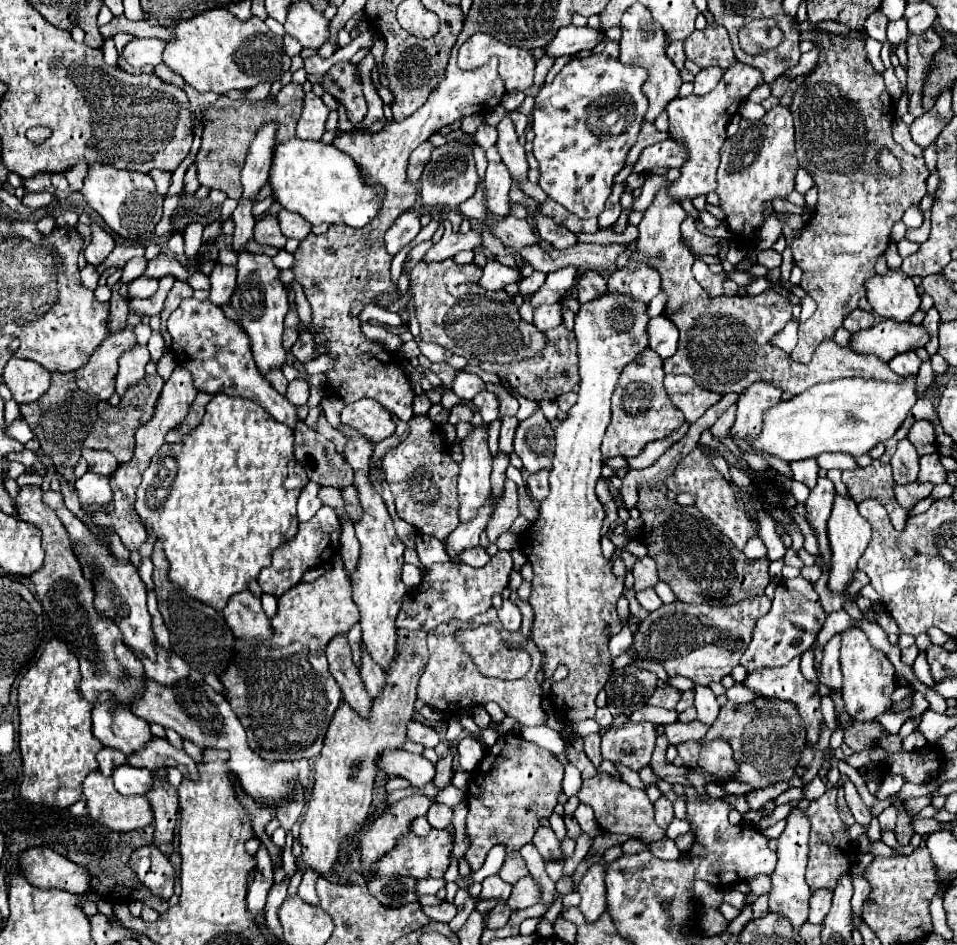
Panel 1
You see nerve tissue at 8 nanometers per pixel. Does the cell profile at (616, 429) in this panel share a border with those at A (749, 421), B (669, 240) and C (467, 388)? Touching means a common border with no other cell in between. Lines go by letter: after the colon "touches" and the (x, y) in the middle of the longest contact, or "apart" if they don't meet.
A: apart
B: touches (663, 367)
C: apart

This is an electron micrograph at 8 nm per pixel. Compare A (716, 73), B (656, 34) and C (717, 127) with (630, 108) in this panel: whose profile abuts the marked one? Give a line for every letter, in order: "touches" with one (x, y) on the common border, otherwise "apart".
A: apart
B: touches (642, 85)
C: apart

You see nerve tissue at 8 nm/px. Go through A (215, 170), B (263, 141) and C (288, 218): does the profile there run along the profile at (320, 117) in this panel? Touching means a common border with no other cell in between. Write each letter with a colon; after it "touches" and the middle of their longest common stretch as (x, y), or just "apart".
A: touches (300, 114)
B: apart
C: apart

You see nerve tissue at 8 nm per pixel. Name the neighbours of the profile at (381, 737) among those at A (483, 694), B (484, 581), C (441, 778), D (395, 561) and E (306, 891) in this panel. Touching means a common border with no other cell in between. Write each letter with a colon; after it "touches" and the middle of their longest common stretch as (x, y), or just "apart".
A: touches (425, 664)
B: touches (413, 629)
C: apart
D: touches (395, 649)
E: touches (312, 870)

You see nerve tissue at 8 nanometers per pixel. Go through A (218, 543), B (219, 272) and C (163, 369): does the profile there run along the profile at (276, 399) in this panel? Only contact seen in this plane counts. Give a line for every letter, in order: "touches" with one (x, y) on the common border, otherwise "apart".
A: touches (260, 406)
B: touches (214, 303)
C: touches (175, 357)

